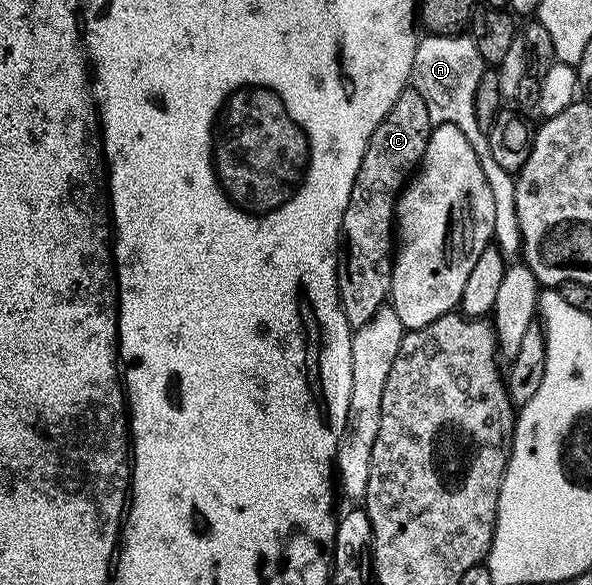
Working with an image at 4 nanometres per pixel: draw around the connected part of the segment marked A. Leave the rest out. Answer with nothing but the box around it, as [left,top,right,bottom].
[411,33,517,219]

